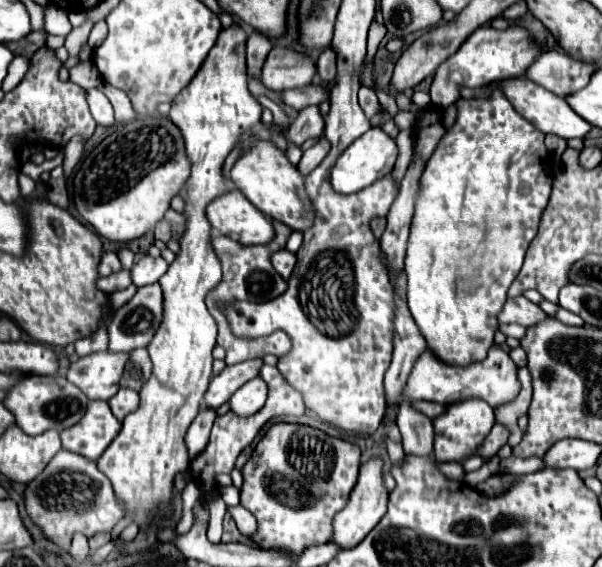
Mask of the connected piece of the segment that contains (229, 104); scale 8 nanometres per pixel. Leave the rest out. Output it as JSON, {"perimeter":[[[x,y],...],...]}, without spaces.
{"perimeter":[[[232,24],[230,28],[222,28],[218,34],[218,42],[212,46],[210,54],[202,62],[198,74],[194,80],[174,98],[170,118],[172,122],[182,130],[186,140],[186,152],[192,160],[192,176],[186,184],[186,232],[180,240],[180,252],[176,254],[176,260],[170,264],[168,272],[160,278],[160,286],[164,290],[164,320],[154,334],[154,340],[148,346],[148,354],[152,358],[152,376],[140,390],[140,406],[136,412],[128,414],[122,422],[120,434],[114,438],[114,442],[106,448],[106,452],[98,460],[100,472],[104,472],[112,486],[118,502],[124,504],[126,514],[134,514],[134,524],[138,528],[148,528],[154,524],[154,520],[168,520],[174,514],[172,506],[172,494],[174,494],[174,480],[180,472],[184,472],[190,466],[188,448],[184,442],[184,436],[200,412],[202,398],[208,390],[208,382],[212,378],[212,348],[216,346],[216,322],[210,316],[204,298],[206,294],[222,280],[220,262],[214,254],[214,248],[210,246],[210,222],[206,220],[204,208],[210,200],[214,200],[218,194],[228,192],[226,178],[222,176],[222,164],[230,150],[247,138],[254,124],[260,121],[262,106],[252,98],[248,92],[248,76],[246,76],[246,34],[248,30],[240,24]]]}

